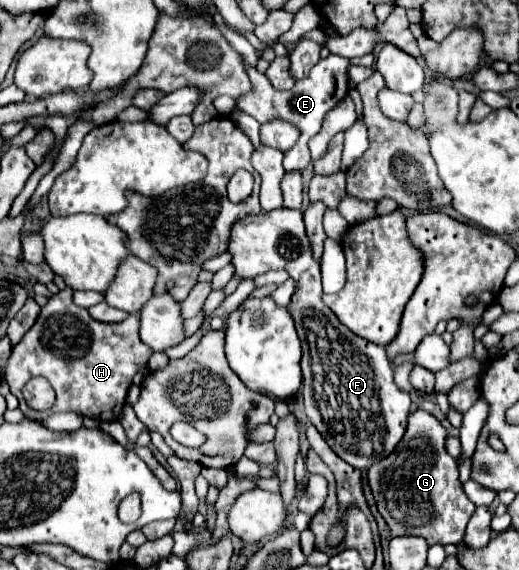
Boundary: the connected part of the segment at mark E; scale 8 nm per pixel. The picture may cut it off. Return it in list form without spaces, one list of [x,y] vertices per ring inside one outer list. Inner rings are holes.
[[[330,54],[326,58],[320,58],[320,62],[312,68],[310,76],[304,80],[298,80],[290,90],[280,92],[274,90],[274,86],[270,86],[268,78],[264,74],[260,74],[254,66],[250,66],[246,60],[244,68],[248,72],[248,78],[252,82],[252,88],[248,92],[244,92],[238,100],[236,100],[236,110],[250,114],[252,118],[256,118],[258,122],[268,122],[270,118],[286,118],[288,122],[292,122],[294,126],[300,128],[300,138],[294,144],[294,148],[290,148],[284,154],[284,168],[286,172],[304,172],[304,168],[312,162],[310,158],[310,150],[308,150],[308,140],[318,134],[320,126],[322,126],[322,118],[326,116],[326,112],[330,112],[346,94],[348,94],[348,76],[346,76],[346,68],[348,68],[348,60],[336,54]],[[336,80],[342,80],[340,84],[340,96],[336,92]]]

